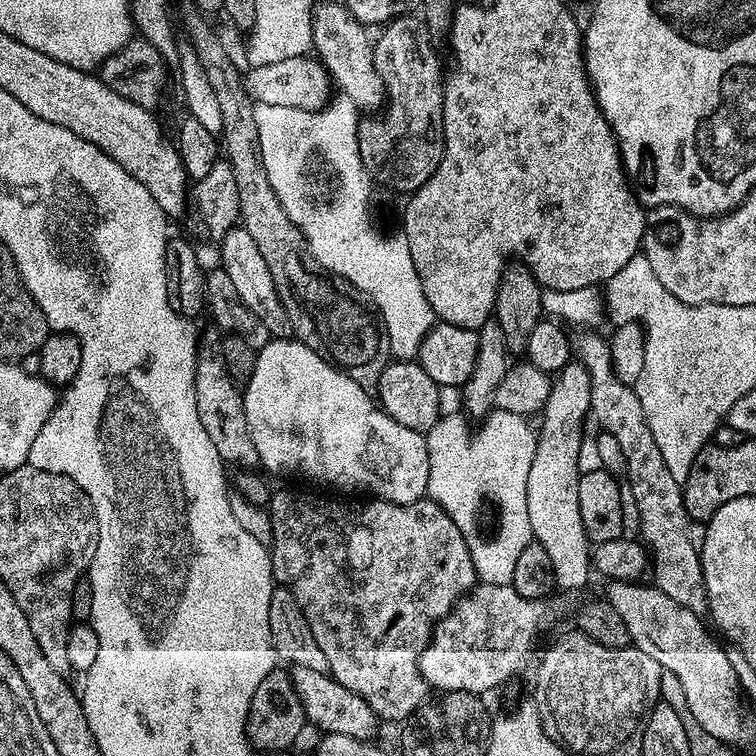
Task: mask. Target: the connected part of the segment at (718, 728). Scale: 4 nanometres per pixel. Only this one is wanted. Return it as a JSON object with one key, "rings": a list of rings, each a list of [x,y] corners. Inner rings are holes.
{"rings":[[[613,580],[607,585],[606,599],[614,610],[618,610],[618,618],[626,626],[629,641],[642,650],[642,654],[650,654],[650,658],[654,658],[663,671],[678,677],[694,719],[709,734],[733,746],[750,743],[752,728],[744,724],[744,708],[740,705],[742,692],[725,649],[712,641],[713,633],[704,629],[697,613],[683,608],[672,598],[666,598],[659,588],[645,584]]]}

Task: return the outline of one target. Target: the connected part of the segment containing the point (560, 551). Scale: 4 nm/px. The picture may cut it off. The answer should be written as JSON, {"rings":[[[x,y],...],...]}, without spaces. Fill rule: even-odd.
{"rings":[[[569,362],[562,369],[555,379],[552,380],[552,389],[546,398],[542,409],[542,415],[539,417],[540,428],[538,424],[538,439],[536,441],[536,449],[534,450],[534,462],[530,462],[530,478],[526,478],[526,510],[530,514],[530,530],[532,531],[532,539],[535,543],[542,546],[542,550],[546,550],[546,554],[550,557],[550,566],[552,567],[552,578],[557,589],[565,588],[566,591],[572,592],[575,588],[580,588],[588,580],[588,572],[590,576],[590,541],[586,530],[582,526],[582,514],[578,511],[578,482],[580,481],[581,466],[580,452],[584,443],[584,419],[589,419],[592,410],[592,383],[590,382],[590,374],[588,367],[579,362]]]}

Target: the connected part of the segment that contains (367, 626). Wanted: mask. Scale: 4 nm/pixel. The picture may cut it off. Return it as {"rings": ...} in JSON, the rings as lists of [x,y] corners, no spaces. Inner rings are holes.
{"rings":[[[276,490],[266,505],[266,511],[274,525],[270,551],[275,583],[298,598],[302,614],[308,612],[306,622],[310,622],[314,639],[322,654],[326,654],[328,672],[344,664],[348,673],[344,676],[340,676],[340,672],[332,675],[339,684],[365,700],[381,721],[407,721],[430,696],[427,682],[420,677],[420,655],[432,638],[433,628],[459,602],[460,597],[467,596],[478,583],[462,530],[458,530],[450,514],[427,498],[413,504],[392,504],[372,498],[364,508],[348,508],[336,498],[327,500],[324,496],[299,496],[296,492]],[[344,534],[352,536],[350,542],[354,540],[354,548],[350,546],[348,550],[350,554],[344,554]],[[376,552],[384,554],[384,574],[374,574],[376,570],[372,570],[372,576],[362,576],[362,590],[350,592],[350,588],[344,588],[344,560],[350,562],[350,572],[354,572],[354,566],[372,566],[372,560],[380,556]],[[372,656],[376,659],[376,672],[370,673],[368,680],[364,676],[356,676],[353,670],[370,667]]]}

